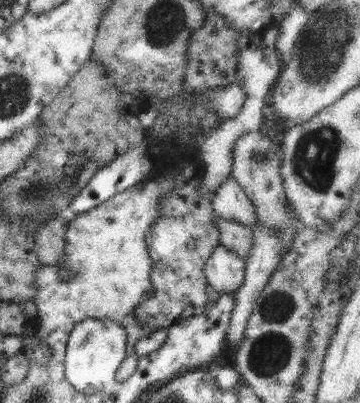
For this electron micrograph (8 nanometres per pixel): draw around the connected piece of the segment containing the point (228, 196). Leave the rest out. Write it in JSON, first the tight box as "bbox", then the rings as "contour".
{"bbox":[212,178,258,228],"contour":[[[227,178],[212,195],[212,208],[218,217],[236,221],[252,228],[258,219],[255,206],[243,191],[243,188],[235,181],[235,178]]]}

